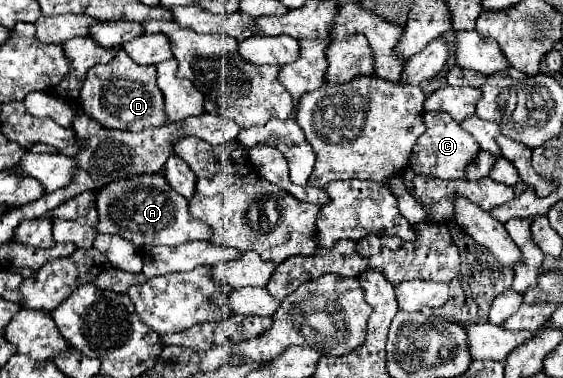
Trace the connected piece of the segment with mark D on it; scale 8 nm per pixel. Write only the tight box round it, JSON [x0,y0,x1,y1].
[79,49,167,131]

